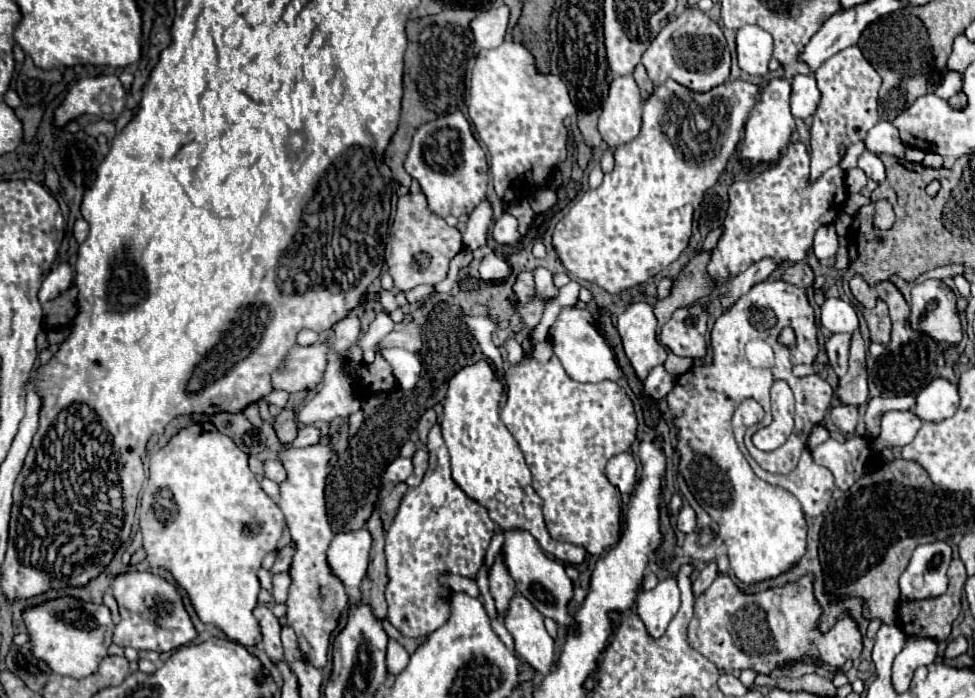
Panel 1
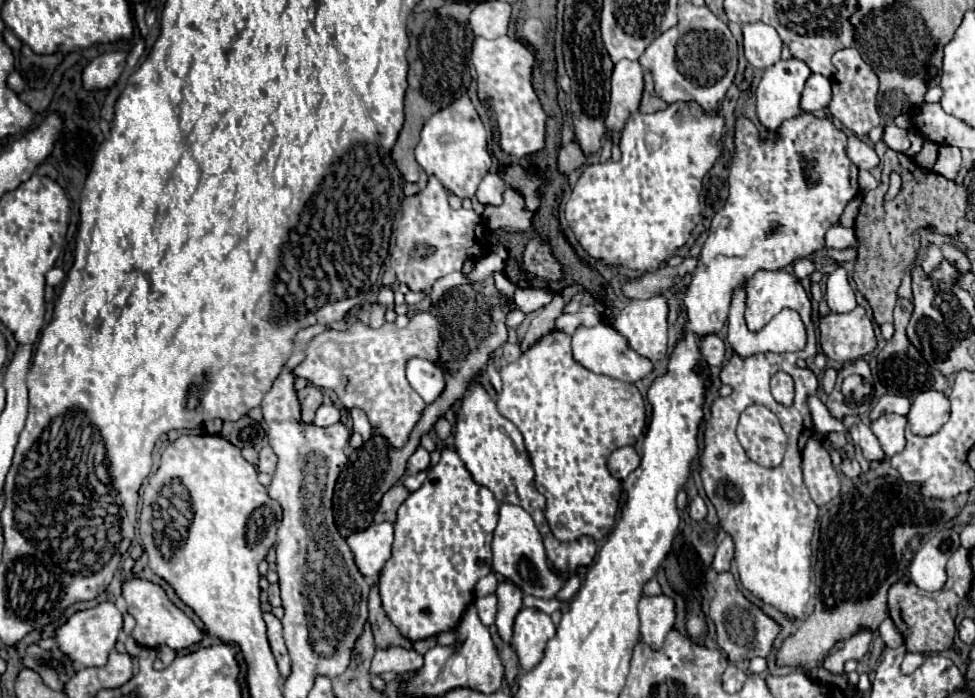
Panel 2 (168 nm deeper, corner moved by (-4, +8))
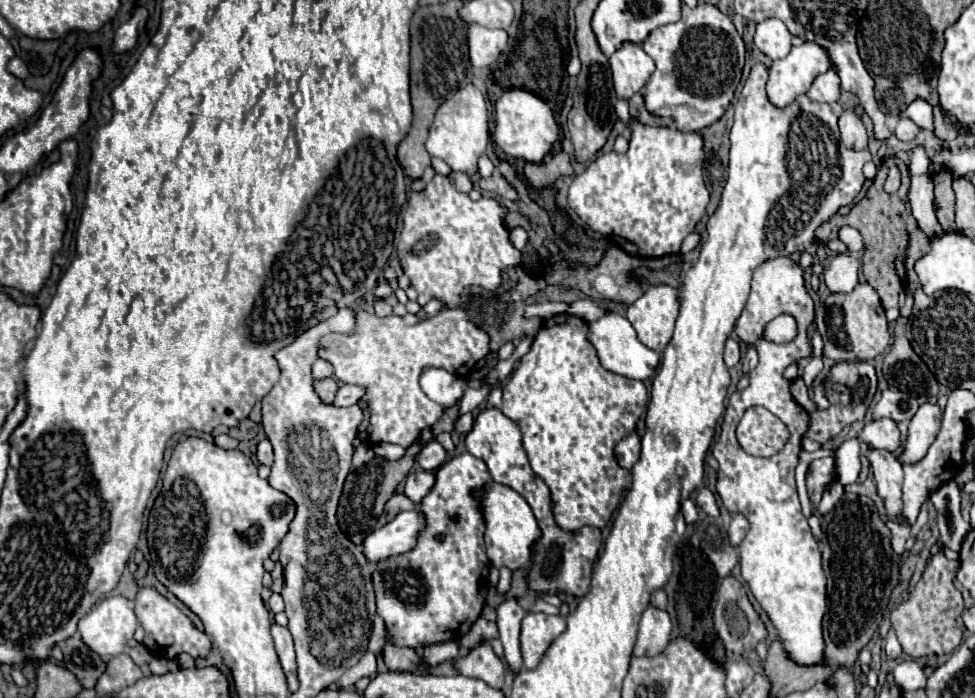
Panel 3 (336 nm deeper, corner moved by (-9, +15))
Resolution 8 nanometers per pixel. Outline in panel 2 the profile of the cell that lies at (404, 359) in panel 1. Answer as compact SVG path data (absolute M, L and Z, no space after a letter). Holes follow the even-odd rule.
M410 359L406 367L406 377L412 389L426 401L434 403L444 391L444 373L440 367L426 359Z

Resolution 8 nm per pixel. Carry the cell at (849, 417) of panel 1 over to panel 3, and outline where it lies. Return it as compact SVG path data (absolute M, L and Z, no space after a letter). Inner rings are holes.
M867 448L867 458L871 462L871 470L873 470L873 476L877 482L877 492L885 500L887 516L891 518L901 510L903 468L891 452Z

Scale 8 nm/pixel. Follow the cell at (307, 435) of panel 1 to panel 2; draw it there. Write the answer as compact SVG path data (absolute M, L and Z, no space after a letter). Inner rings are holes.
M334 403L322 405L322 407L316 411L316 419L314 419L314 423L320 425L320 427L328 427L328 425L338 423L338 421L340 421L340 409L338 409Z

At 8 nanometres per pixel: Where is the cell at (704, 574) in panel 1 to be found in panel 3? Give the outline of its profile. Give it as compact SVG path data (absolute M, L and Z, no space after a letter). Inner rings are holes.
M733 514L731 526L729 526L729 542L733 548L737 548L741 544L747 530L749 530L749 522L741 514Z

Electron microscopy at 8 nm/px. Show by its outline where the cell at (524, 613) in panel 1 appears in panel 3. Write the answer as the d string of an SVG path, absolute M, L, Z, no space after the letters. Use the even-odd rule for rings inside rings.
M529 612L521 624L521 652L525 668L535 668L549 648L549 644L565 630L563 616L547 616L543 612Z

